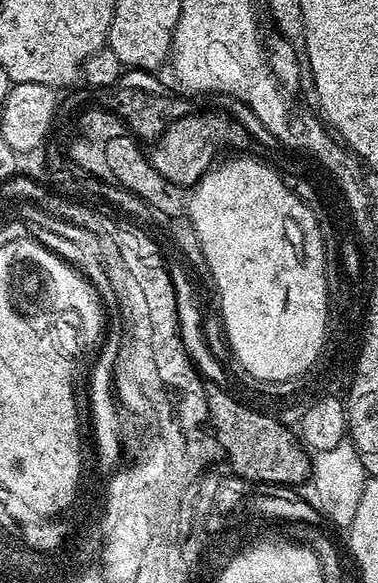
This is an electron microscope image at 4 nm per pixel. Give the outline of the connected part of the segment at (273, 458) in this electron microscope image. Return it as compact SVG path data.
M206 380L208 426L219 445L221 461L227 464L226 472L257 485L286 485L297 487L308 480L312 470L310 454L298 436L276 416L261 413L225 392L222 384Z

